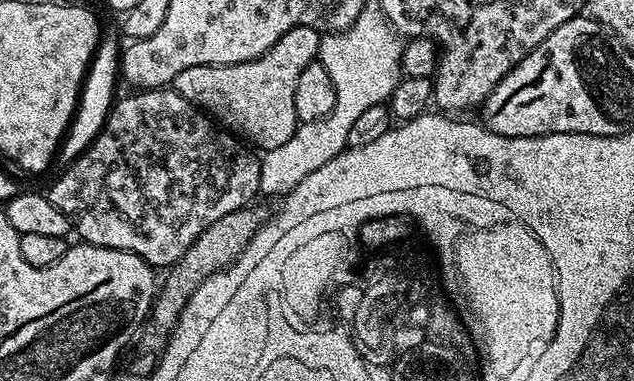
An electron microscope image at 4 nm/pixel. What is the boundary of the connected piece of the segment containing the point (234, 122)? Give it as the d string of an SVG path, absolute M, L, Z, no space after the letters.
M294 27L257 61L186 67L186 71L176 77L174 88L193 105L211 114L225 130L239 135L257 150L282 147L282 143L294 135L298 124L294 111L294 86L304 68L317 60L321 36L314 27Z

